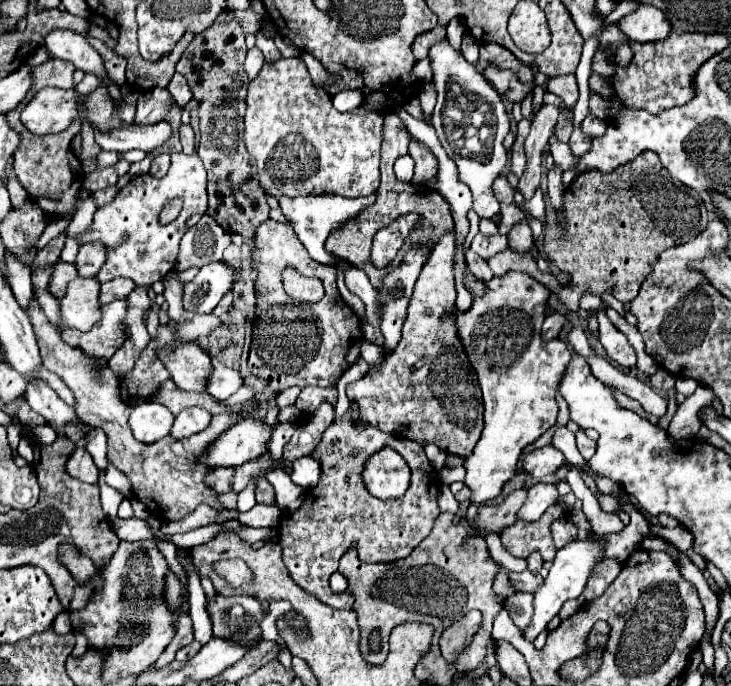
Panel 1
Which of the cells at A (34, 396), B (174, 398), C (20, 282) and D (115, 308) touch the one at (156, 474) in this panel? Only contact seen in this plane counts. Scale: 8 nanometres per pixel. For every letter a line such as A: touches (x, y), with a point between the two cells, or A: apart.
A: touches (77, 414)
B: touches (221, 413)
C: touches (30, 305)
D: touches (74, 346)

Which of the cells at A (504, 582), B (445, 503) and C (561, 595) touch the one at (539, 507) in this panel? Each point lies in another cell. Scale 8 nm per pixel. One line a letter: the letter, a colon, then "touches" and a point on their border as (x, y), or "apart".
A: apart
B: apart
C: apart

